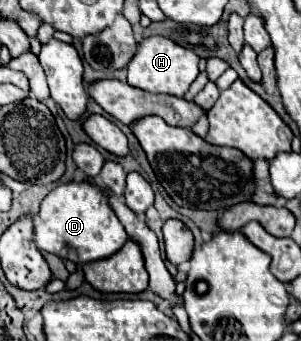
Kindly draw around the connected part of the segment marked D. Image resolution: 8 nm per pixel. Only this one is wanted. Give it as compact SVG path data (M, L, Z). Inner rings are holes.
M69 181L57 185L43 201L39 209L39 223L35 225L35 245L41 251L53 253L73 263L89 263L105 259L119 251L129 239L121 221L107 205L109 189L91 181Z

